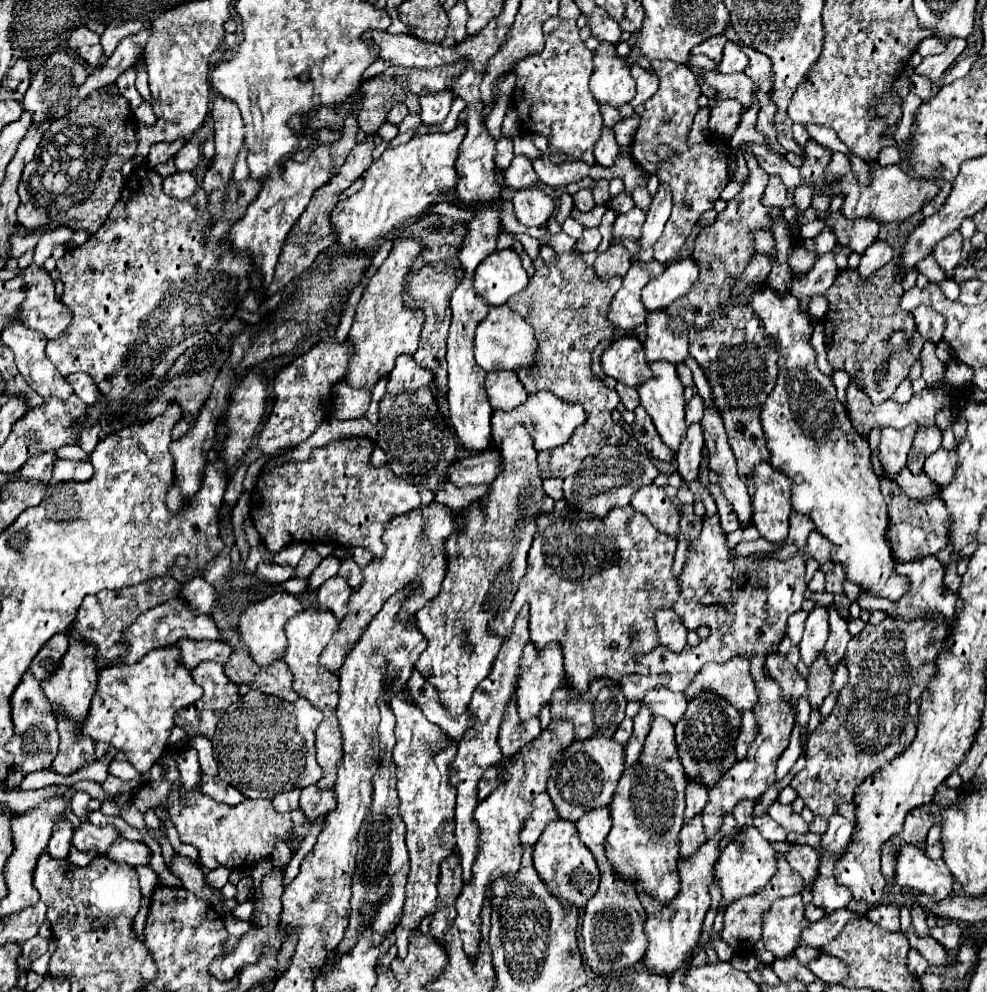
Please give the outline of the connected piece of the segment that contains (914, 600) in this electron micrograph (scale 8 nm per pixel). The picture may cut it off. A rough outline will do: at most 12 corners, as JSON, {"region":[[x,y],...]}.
{"region":[[937,557],[899,563],[911,581],[901,601],[869,593],[857,603],[895,619],[943,617],[947,639],[961,599],[943,585]]}

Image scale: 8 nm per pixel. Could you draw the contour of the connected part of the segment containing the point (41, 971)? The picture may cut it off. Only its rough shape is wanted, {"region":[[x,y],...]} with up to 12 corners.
{"region":[[55,938],[49,943],[49,950],[31,964],[31,970],[45,975],[49,960],[56,949]]}

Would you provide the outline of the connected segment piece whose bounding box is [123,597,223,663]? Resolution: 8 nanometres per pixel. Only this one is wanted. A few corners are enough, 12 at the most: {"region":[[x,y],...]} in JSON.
{"region":[[175,597],[141,613],[127,629],[129,653],[171,647],[179,639],[223,639],[209,613],[195,615]]}

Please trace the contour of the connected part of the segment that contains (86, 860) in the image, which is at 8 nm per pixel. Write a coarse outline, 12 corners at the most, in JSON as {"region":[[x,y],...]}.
{"region":[[79,849],[69,851],[73,865],[89,865],[97,853],[83,853]]}

